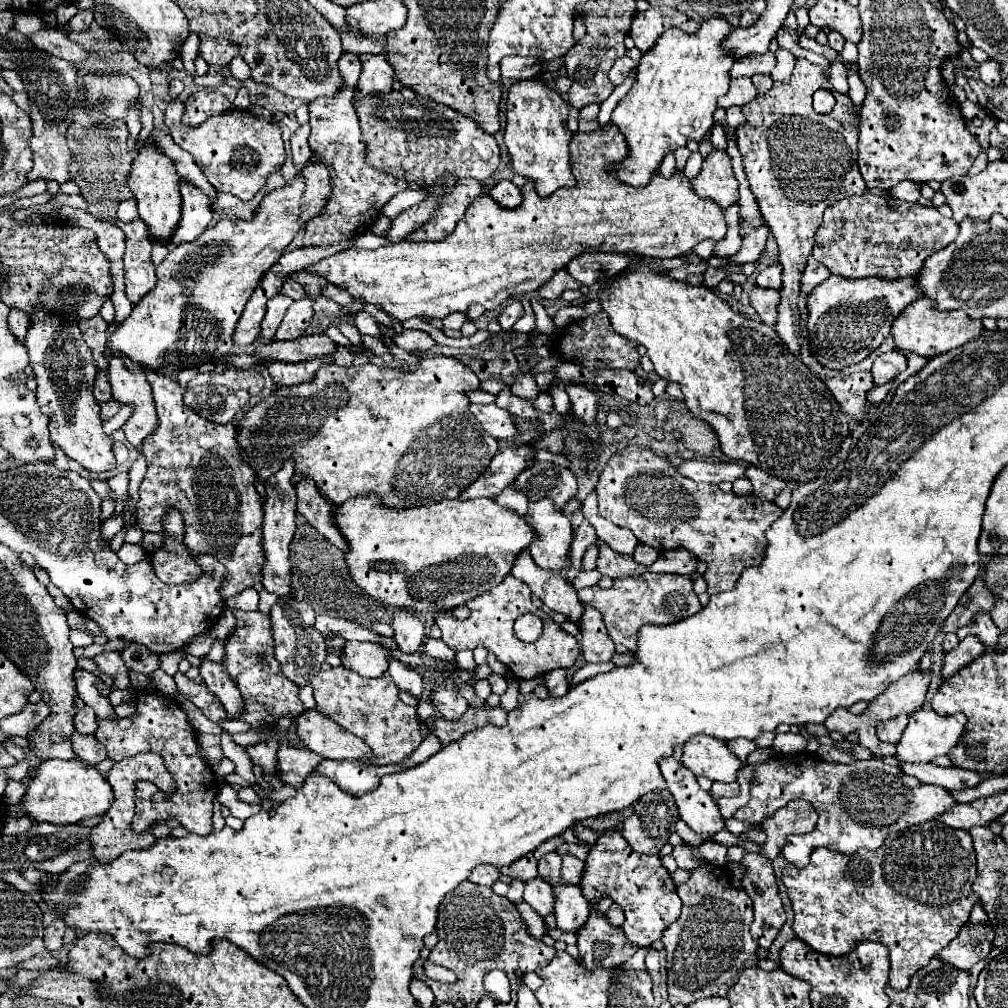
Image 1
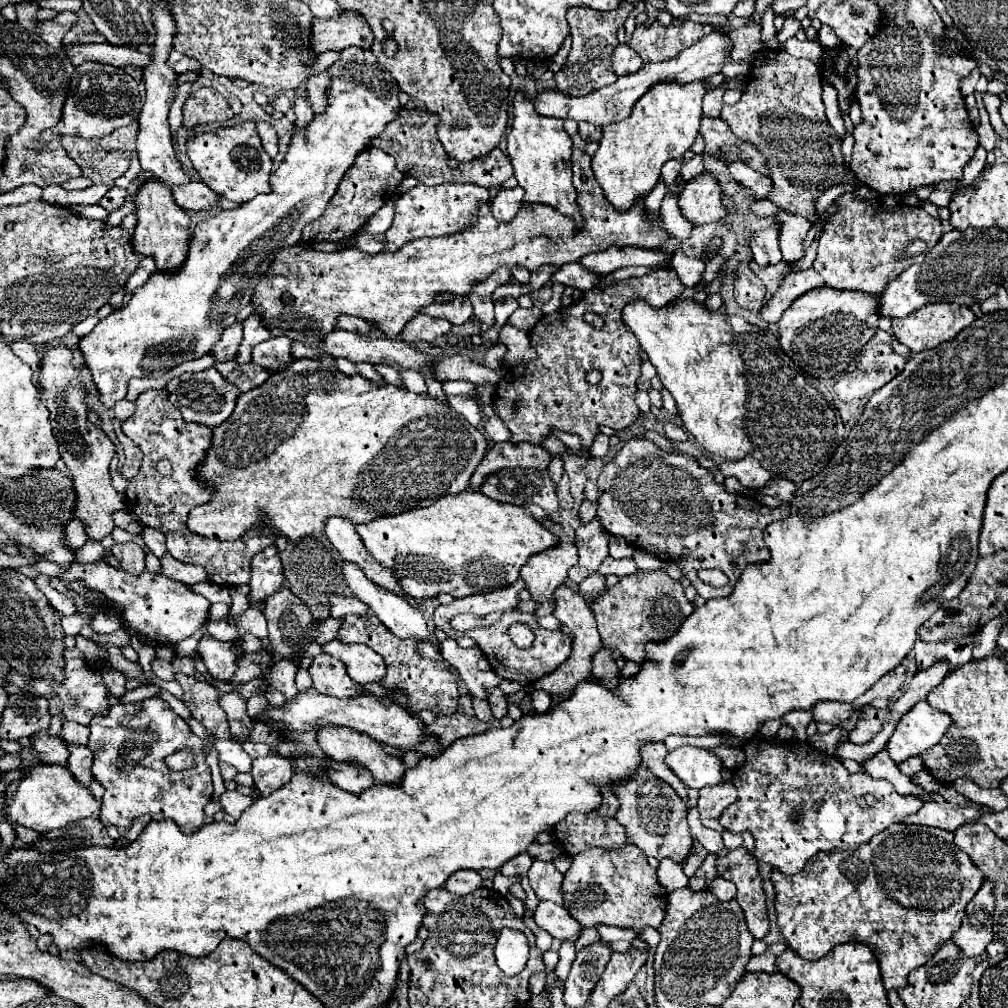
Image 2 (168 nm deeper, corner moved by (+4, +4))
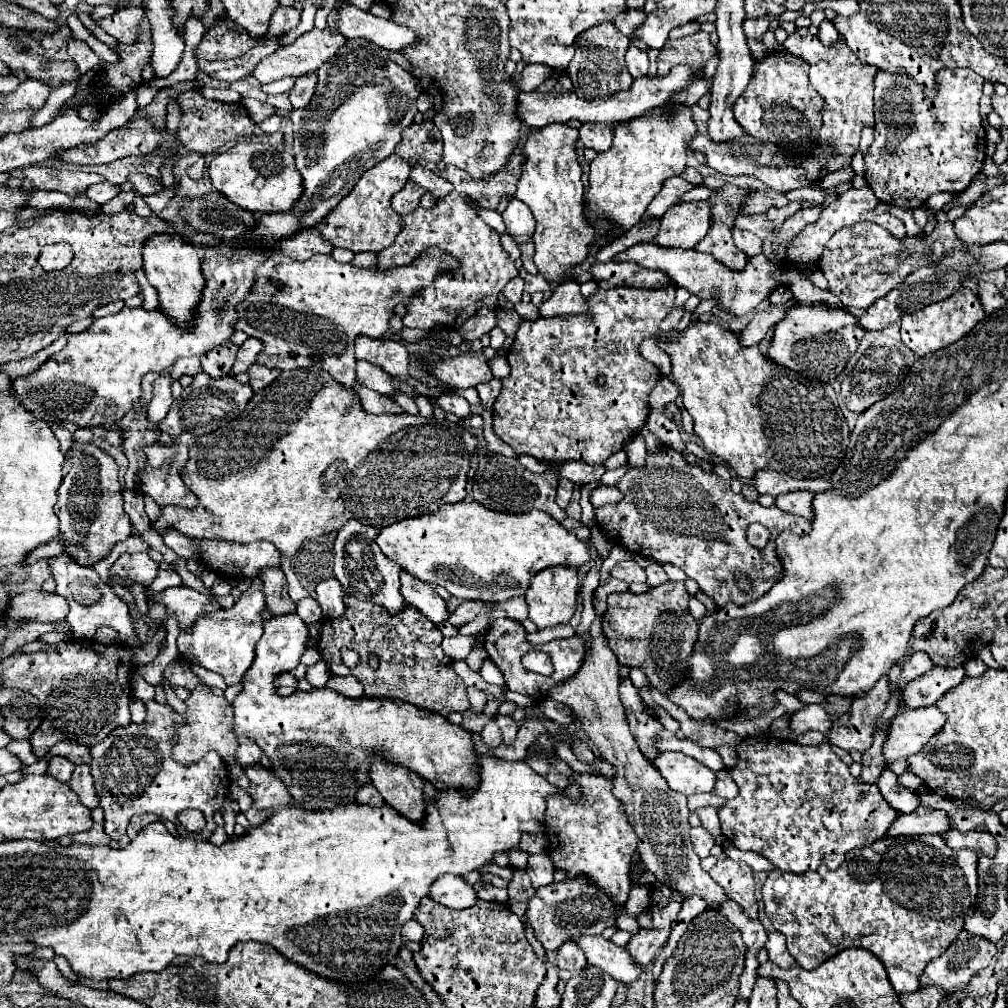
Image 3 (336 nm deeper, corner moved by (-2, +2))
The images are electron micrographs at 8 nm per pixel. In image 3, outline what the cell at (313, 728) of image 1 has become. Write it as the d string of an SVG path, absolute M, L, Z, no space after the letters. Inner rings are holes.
M376 760L370 772L374 788L384 796L386 804L398 810L408 820L420 824L424 820L426 796L424 780L404 766Z

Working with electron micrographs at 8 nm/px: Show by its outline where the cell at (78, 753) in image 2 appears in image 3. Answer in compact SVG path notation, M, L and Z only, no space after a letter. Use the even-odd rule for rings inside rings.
M86 764L74 768L68 786L80 796L80 802L82 802L84 806L88 806L90 810L94 810L94 808L98 806L98 796L96 796L96 792L94 792L94 784L92 784L92 776L90 776L90 768L88 768Z

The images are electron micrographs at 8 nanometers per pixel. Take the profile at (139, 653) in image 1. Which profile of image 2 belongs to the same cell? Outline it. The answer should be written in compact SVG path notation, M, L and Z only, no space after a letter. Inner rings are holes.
M152 660L152 672L160 678L160 680L174 680L174 670L172 670L172 662L166 660Z

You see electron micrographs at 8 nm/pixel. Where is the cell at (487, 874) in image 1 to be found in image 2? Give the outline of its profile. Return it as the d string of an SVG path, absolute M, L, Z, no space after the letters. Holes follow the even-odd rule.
M460 870L460 872L454 872L444 888L454 892L454 894L460 894L460 896L466 896L474 890L478 890L482 886L482 876L476 872L476 870Z

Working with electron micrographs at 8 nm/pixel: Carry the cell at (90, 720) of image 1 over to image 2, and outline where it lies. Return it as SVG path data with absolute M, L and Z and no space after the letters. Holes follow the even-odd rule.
M68 720L68 722L64 722L60 736L66 740L66 744L86 744L88 736L90 736L90 728Z

